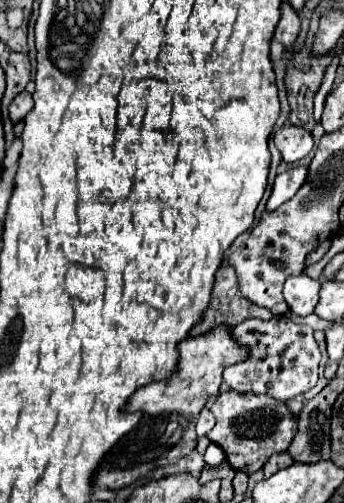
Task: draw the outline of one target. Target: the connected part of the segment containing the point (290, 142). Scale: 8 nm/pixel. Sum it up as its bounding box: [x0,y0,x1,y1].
[275,126,313,162]

